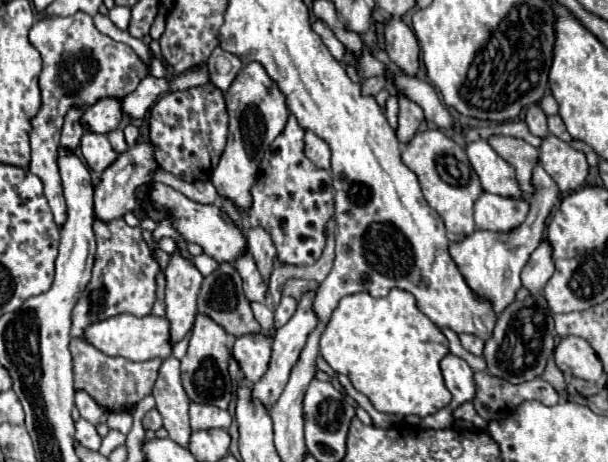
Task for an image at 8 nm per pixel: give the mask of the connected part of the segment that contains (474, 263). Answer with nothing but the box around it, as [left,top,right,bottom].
[449,165,559,313]

